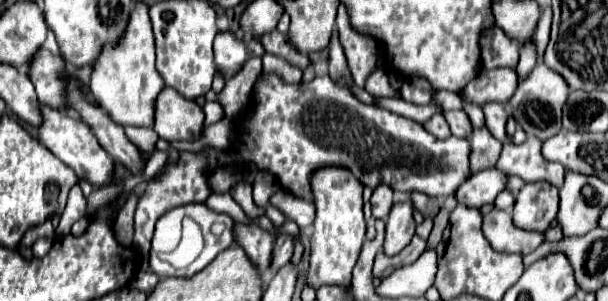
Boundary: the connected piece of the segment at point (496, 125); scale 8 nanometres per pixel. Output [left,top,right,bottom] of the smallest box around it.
[482,103,512,143]

